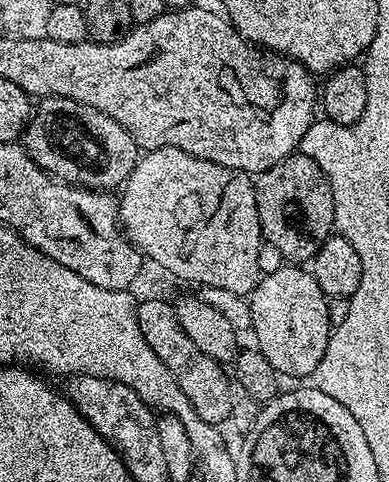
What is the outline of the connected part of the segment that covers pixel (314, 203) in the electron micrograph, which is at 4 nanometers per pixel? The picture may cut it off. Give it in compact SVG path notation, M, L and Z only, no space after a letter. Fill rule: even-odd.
M302 153L291 154L286 160L274 164L274 168L266 168L266 172L255 175L256 203L258 204L258 220L260 231L264 233L264 242L272 245L288 264L308 264L312 257L322 248L327 238L332 237L336 221L334 220L334 196L322 168L310 160L310 156Z

